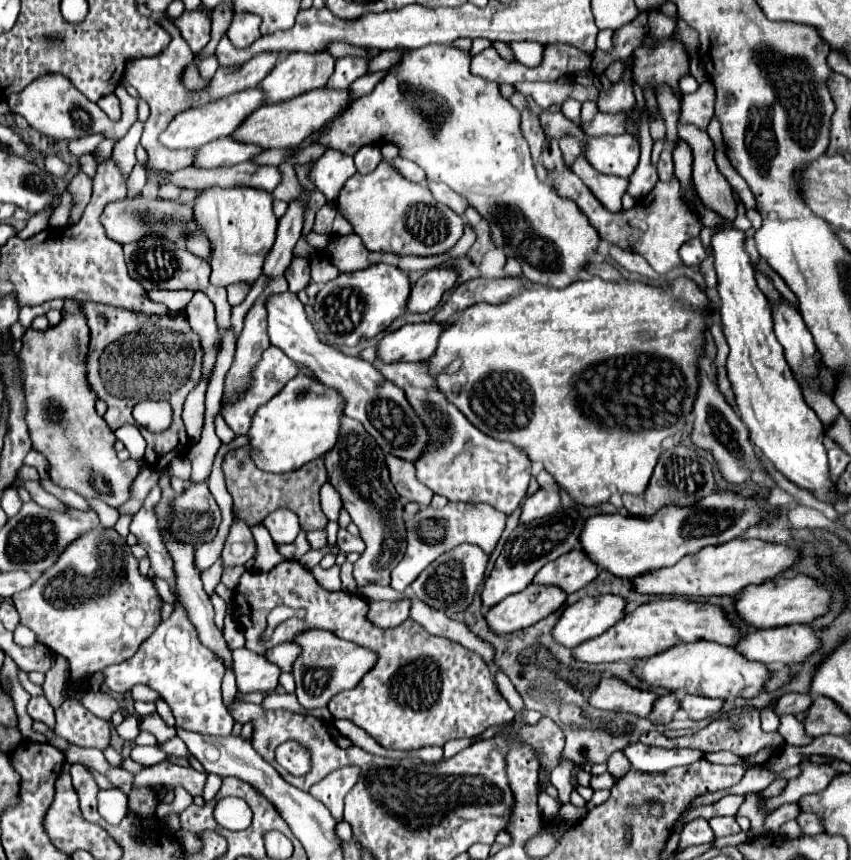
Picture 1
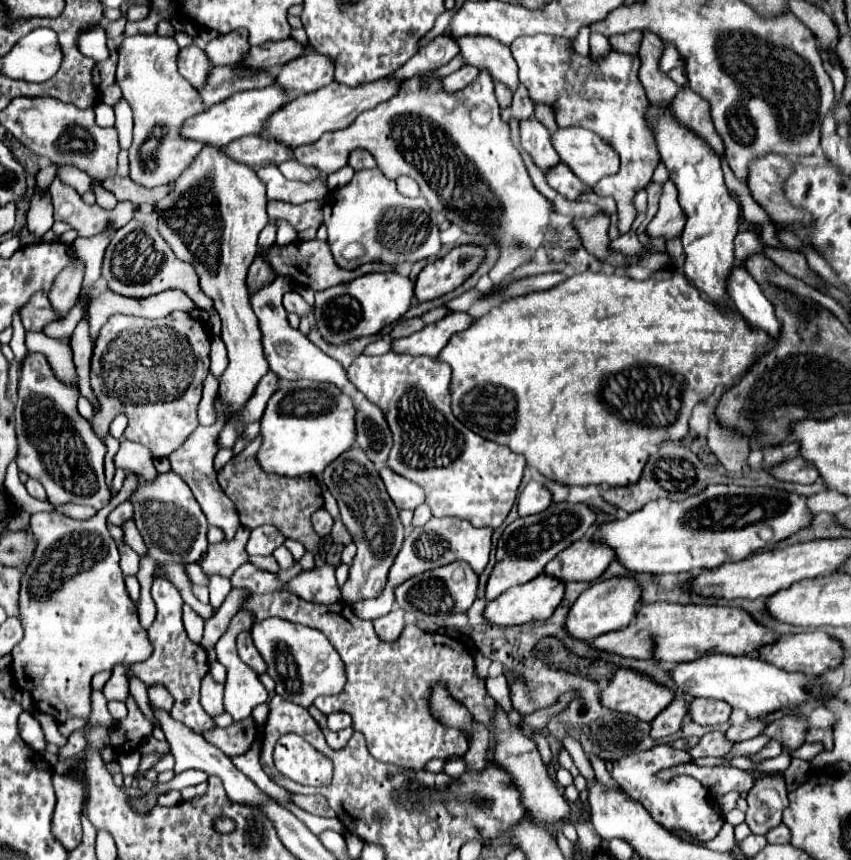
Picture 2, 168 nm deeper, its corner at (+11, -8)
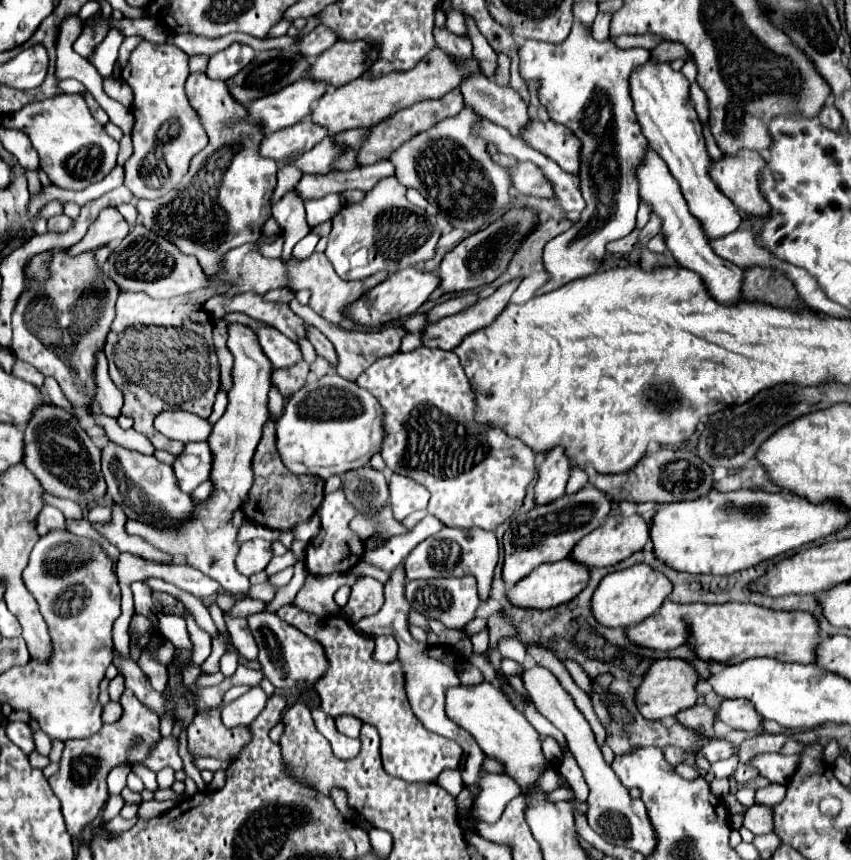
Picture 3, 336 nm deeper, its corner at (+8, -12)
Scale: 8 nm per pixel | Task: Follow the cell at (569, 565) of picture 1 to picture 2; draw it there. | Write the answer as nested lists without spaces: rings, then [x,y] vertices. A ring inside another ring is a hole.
[[[583,536],[565,548],[565,552],[559,552],[559,556],[545,566],[545,572],[563,582],[593,582],[605,572],[613,558],[615,550],[611,546]]]

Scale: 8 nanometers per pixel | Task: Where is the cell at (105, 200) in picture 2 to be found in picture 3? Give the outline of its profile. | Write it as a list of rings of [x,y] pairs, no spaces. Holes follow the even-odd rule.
[[[110,206],[100,212],[96,222],[88,228],[86,236],[76,246],[70,246],[70,256],[78,256],[84,250],[90,250],[90,248],[114,242],[114,240],[122,240],[126,234],[128,234],[126,220],[116,208]]]

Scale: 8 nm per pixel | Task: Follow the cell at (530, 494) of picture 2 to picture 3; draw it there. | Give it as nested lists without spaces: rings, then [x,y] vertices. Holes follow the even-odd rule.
[[[554,448],[546,454],[538,478],[534,484],[534,502],[536,506],[552,504],[552,500],[558,500],[564,496],[564,486],[570,476],[570,462],[562,448]]]

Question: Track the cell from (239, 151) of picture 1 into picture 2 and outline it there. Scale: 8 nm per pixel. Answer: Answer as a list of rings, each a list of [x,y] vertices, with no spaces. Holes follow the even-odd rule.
[[[243,136],[221,148],[229,158],[251,168],[281,164],[291,158],[291,148],[279,140],[265,140],[263,136]]]

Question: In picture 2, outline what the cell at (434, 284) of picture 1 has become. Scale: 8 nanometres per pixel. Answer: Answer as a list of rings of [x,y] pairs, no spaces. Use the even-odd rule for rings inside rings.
[[[473,244],[453,248],[449,254],[435,262],[429,262],[421,270],[415,286],[415,298],[419,302],[425,302],[455,290],[473,276],[473,272],[481,266],[483,260],[485,252]]]

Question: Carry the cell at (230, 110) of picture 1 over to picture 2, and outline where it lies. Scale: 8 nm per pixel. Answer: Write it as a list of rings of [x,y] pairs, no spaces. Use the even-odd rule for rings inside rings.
[[[273,84],[269,88],[261,90],[249,90],[249,92],[239,92],[237,96],[223,100],[221,104],[215,104],[207,108],[205,112],[189,118],[185,122],[183,134],[185,138],[191,140],[201,140],[203,144],[215,144],[215,146],[225,146],[241,136],[247,134],[259,134],[265,128],[265,122],[269,120],[271,114],[275,114],[283,104],[287,102],[287,92],[283,92],[281,86]]]

